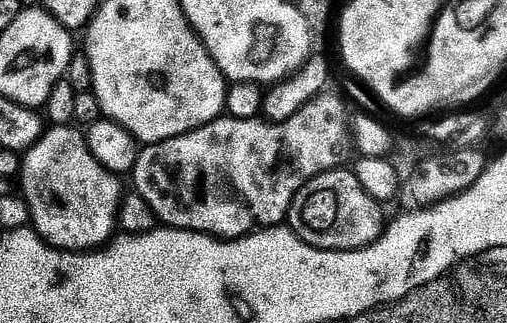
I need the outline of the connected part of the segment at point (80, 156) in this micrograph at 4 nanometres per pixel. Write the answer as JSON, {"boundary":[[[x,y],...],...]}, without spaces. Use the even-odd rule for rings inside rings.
{"boundary":[[[71,125],[52,126],[31,146],[21,159],[21,180],[23,193],[31,206],[35,234],[52,247],[91,253],[102,248],[116,234],[119,183],[115,180],[118,178],[95,159],[88,140],[84,136],[82,139],[74,129]]]}

